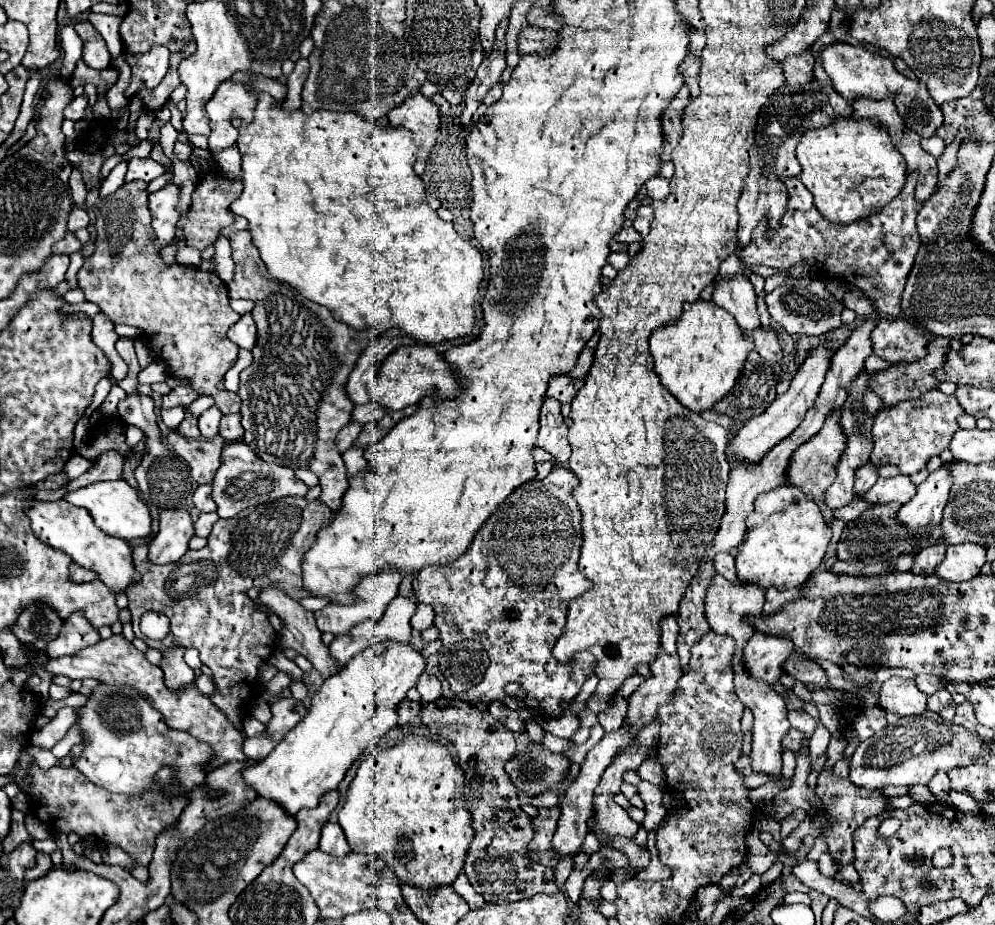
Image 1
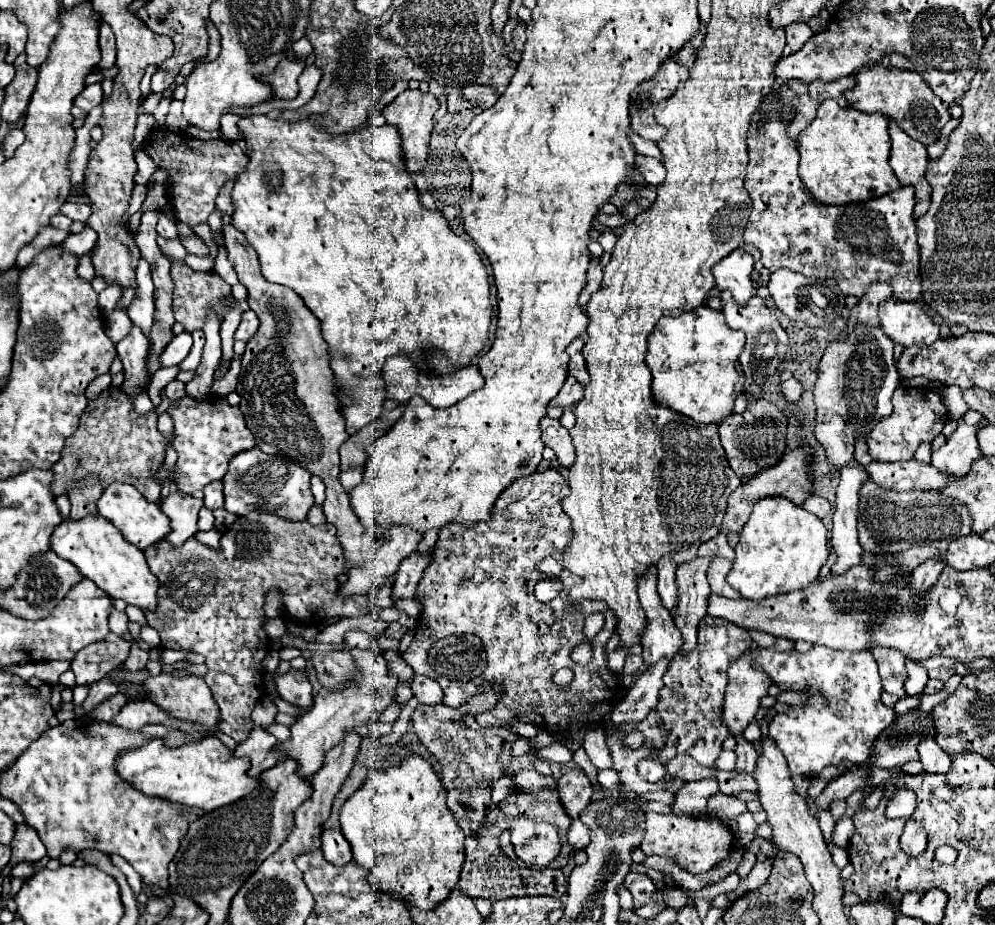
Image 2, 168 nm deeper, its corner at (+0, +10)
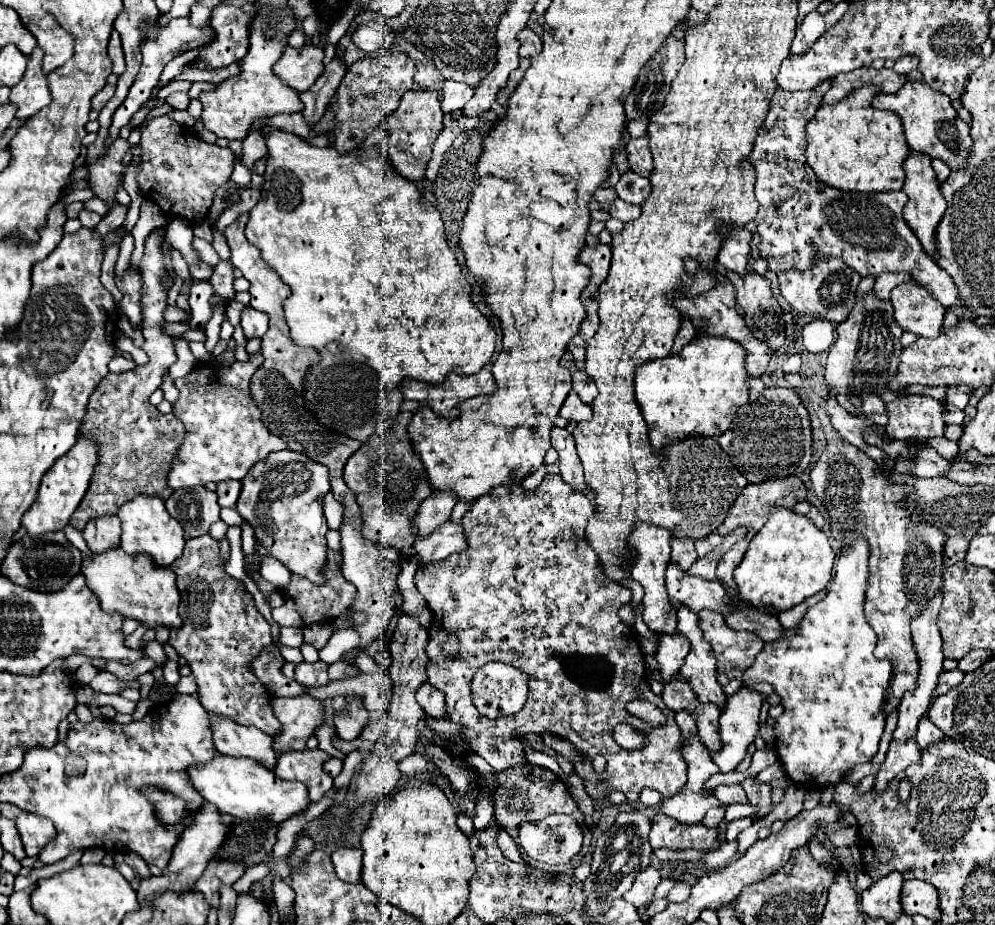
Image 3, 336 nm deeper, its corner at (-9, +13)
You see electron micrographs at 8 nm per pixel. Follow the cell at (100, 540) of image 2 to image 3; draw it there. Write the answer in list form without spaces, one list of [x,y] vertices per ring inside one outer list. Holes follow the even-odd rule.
[[[122,546],[108,548],[100,554],[82,554],[82,572],[86,576],[88,588],[100,598],[104,612],[122,612],[122,616],[144,622],[148,628],[154,628],[158,624],[168,628],[180,626],[180,594],[176,588],[176,578],[170,568],[164,570],[162,566],[152,566],[152,558],[148,558],[148,554],[130,556],[122,550]]]

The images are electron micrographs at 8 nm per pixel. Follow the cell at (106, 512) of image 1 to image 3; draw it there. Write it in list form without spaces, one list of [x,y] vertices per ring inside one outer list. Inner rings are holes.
[[[140,494],[140,496],[124,502],[124,506],[120,506],[118,518],[122,522],[122,548],[128,554],[146,552],[158,566],[170,566],[182,554],[184,542],[186,542],[184,528],[180,526],[180,522],[176,522],[168,514],[168,510],[164,508],[164,500],[160,500],[156,496]]]

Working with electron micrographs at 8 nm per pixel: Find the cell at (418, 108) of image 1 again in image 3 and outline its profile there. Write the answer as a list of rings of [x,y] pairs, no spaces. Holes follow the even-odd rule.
[[[420,90],[404,94],[400,106],[388,118],[384,118],[384,130],[388,132],[388,144],[384,148],[384,154],[392,160],[392,166],[396,168],[398,174],[402,174],[412,182],[424,178],[426,164],[432,156],[432,144],[442,130],[442,118],[444,112],[440,108],[440,94],[436,90]]]

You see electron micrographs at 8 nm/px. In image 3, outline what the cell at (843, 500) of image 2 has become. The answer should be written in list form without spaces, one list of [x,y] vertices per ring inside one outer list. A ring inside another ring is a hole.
[[[864,536],[844,548],[836,558],[834,580],[826,598],[808,608],[798,624],[798,632],[784,630],[780,640],[766,642],[754,664],[744,670],[744,684],[752,686],[756,682],[768,682],[782,698],[784,712],[776,718],[774,726],[776,752],[788,778],[800,784],[826,786],[838,782],[852,766],[870,762],[876,756],[884,734],[884,704],[892,666],[888,660],[876,660],[872,654],[876,648],[876,634],[864,620],[868,556],[868,542],[864,542]]]

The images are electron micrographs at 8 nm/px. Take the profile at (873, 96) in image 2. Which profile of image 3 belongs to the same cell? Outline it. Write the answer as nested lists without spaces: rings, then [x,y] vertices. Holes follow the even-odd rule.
[[[908,80],[896,94],[876,94],[872,98],[872,106],[878,110],[896,112],[902,118],[906,142],[912,150],[924,152],[930,158],[944,160],[950,168],[956,168],[966,162],[970,152],[970,126],[958,116],[952,108],[950,98],[932,90],[924,80]]]

